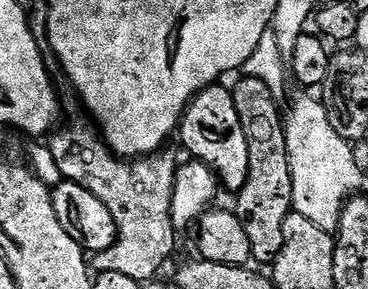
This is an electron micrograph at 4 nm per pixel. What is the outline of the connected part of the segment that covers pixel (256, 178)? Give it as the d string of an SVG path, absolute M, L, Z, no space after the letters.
M242 76L238 85L232 86L235 99L235 111L239 111L239 119L243 122L243 131L247 135L247 155L251 155L251 167L247 171L247 183L235 195L235 212L239 223L243 223L243 231L247 231L247 239L251 242L252 260L258 266L272 266L273 261L283 251L283 219L293 208L293 180L291 179L291 163L287 159L287 139L283 109L280 109L279 98L273 94L271 87L263 83L263 79Z

